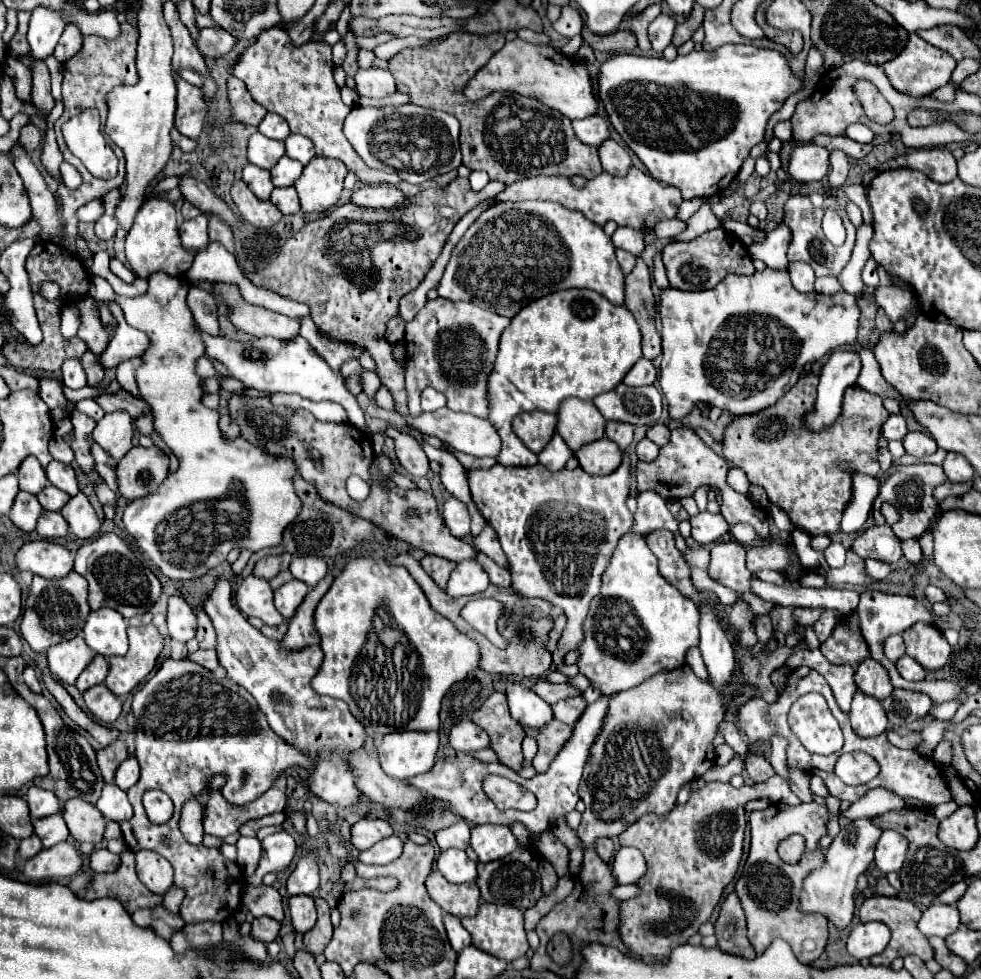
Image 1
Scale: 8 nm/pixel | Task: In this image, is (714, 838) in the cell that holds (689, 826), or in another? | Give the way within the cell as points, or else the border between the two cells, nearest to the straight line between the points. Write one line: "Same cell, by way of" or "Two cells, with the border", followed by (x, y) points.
Same cell, by way of (701, 830)

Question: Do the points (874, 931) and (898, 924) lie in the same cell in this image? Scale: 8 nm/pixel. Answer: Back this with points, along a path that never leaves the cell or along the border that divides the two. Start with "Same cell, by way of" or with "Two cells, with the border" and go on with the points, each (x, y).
Two cells, with the border (861, 923), (879, 921), (886, 924), (886, 927), (889, 927), (891, 931), (889, 945), (881, 954), (870, 959)

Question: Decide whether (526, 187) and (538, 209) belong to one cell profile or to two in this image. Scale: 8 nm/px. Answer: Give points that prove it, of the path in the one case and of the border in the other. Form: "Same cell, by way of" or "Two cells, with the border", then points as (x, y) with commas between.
Two cells, with the border (494, 205), (508, 201), (552, 200), (553, 202), (563, 204), (569, 210), (581, 212), (585, 218), (603, 227)

